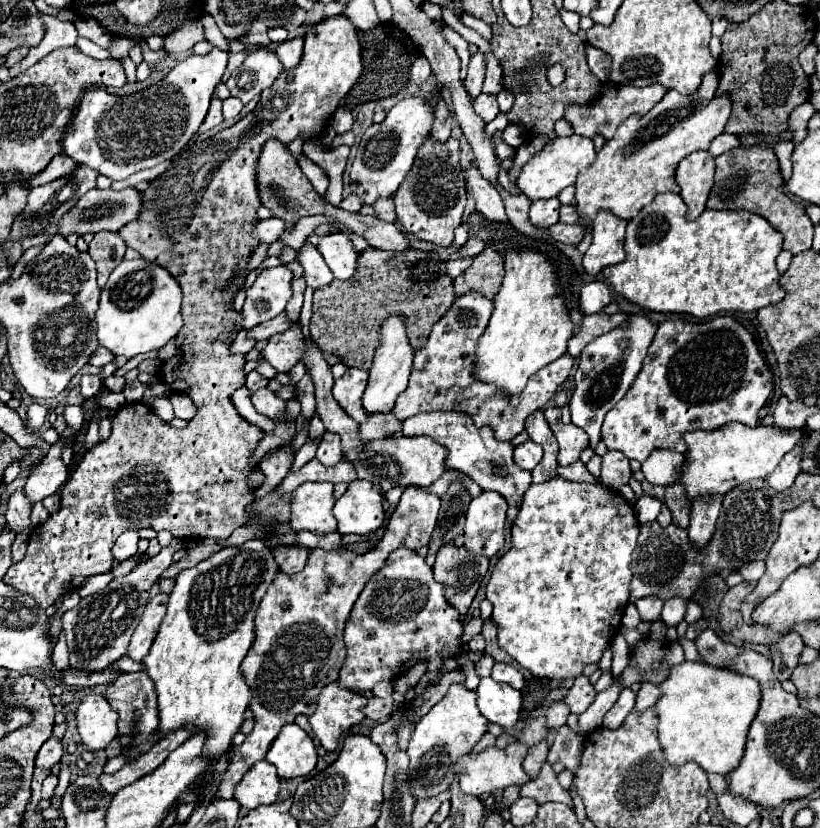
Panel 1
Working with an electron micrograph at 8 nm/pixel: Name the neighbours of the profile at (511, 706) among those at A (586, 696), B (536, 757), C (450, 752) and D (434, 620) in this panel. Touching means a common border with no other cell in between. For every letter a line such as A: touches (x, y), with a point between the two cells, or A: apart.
A: apart
B: apart
C: touches (478, 708)
D: apart

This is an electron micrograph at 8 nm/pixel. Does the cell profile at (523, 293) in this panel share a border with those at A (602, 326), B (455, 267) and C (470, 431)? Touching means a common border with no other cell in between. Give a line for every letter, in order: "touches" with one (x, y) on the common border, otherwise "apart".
A: touches (567, 343)
B: apart
C: apart

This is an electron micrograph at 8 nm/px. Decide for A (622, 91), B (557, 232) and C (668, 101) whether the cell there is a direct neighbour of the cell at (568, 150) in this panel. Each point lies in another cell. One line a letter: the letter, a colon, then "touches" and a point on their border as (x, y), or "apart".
A: touches (582, 135)
B: apart
C: touches (586, 169)

